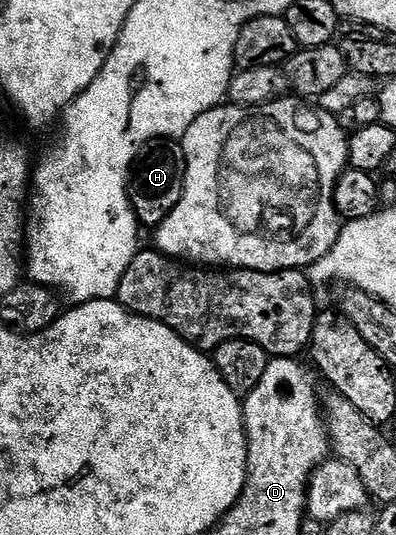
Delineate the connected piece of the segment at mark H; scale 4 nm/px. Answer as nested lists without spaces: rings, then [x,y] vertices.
[[[152,139],[138,147],[133,164],[129,166],[129,204],[137,215],[138,224],[155,229],[179,205],[185,188],[185,154],[180,142],[171,139]]]

